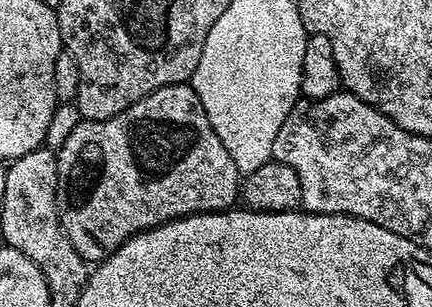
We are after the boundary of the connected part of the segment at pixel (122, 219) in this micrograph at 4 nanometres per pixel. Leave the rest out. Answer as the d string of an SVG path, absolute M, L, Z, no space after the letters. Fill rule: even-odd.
M191 83L162 86L158 90L146 94L141 100L134 102L126 110L122 110L122 114L118 114L114 118L81 119L80 124L74 126L70 138L66 138L66 142L62 142L56 157L56 165L58 166L56 209L60 215L60 221L70 242L74 242L74 250L78 250L78 254L82 254L82 258L89 262L105 260L107 256L117 252L122 245L138 233L169 224L172 220L180 220L183 216L193 216L203 212L227 212L242 196L242 177L238 166L234 166L234 158L230 158L230 150L226 150L226 146L222 146L222 138L218 138L218 134L214 134L214 126L210 126L210 118L206 118L206 110L202 110L202 102L198 102L198 94L193 90Z

